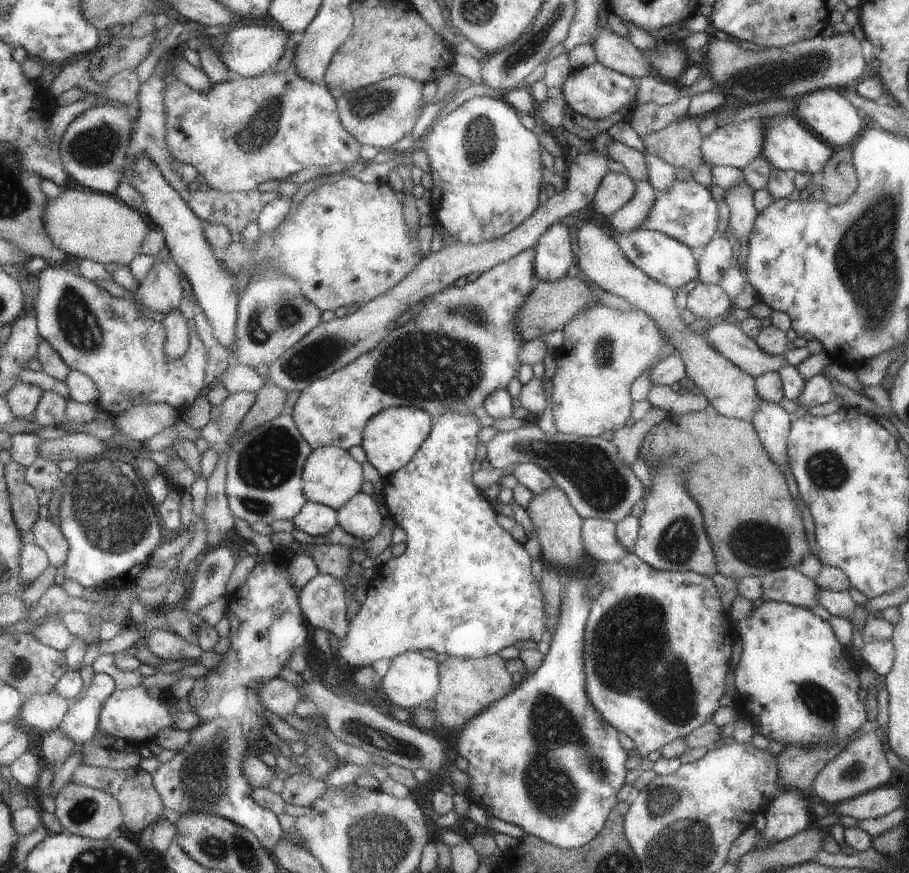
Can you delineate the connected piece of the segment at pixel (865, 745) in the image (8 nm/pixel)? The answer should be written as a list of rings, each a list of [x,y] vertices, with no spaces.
[[[875,725],[864,729],[860,736],[852,738],[846,747],[834,760],[831,760],[812,782],[816,801],[832,807],[849,798],[868,792],[882,786],[890,780],[892,768],[884,754],[884,745],[876,735]]]

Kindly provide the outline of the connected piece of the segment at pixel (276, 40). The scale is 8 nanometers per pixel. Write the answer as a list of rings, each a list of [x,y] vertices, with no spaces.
[[[270,20],[240,24],[229,29],[227,42],[222,48],[222,60],[242,77],[257,77],[274,68],[286,56],[290,39],[297,41],[299,38],[298,34],[291,34],[278,22]]]

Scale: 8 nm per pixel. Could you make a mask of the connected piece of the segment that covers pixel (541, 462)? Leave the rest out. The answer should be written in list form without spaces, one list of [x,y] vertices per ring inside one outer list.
[[[524,421],[522,426],[511,432],[498,431],[486,444],[487,459],[492,468],[504,468],[508,464],[515,462],[532,463],[548,472],[554,479],[555,486],[561,488],[568,497],[574,510],[585,518],[595,518],[600,520],[612,521],[616,524],[625,516],[630,515],[632,507],[642,498],[644,498],[644,484],[634,475],[632,467],[624,464],[618,458],[616,446],[612,441],[606,440],[600,436],[583,437],[574,433],[556,433],[548,434],[534,424]]]

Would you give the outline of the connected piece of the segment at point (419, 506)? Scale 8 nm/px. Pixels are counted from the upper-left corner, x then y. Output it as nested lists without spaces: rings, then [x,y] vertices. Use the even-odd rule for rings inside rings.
[[[447,410],[444,414],[435,419],[435,425],[431,437],[422,445],[419,453],[403,468],[398,470],[385,479],[384,500],[390,510],[390,514],[396,520],[397,524],[407,532],[407,550],[399,556],[387,562],[380,568],[380,574],[368,584],[368,598],[362,605],[357,615],[352,618],[351,629],[347,637],[340,641],[339,654],[343,664],[347,667],[362,667],[364,665],[372,666],[380,659],[393,659],[395,656],[408,651],[420,651],[431,648],[438,654],[446,653],[449,657],[464,657],[479,659],[483,656],[493,655],[514,645],[520,640],[534,640],[538,642],[546,632],[545,610],[543,609],[543,592],[541,587],[530,582],[530,556],[524,550],[522,544],[518,544],[504,527],[498,526],[496,522],[496,512],[488,504],[488,500],[480,494],[480,487],[474,484],[474,462],[478,458],[478,448],[480,448],[481,431],[483,426],[480,424],[478,414],[464,414],[462,411]]]

